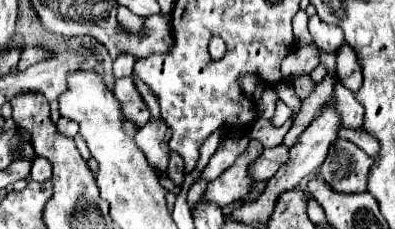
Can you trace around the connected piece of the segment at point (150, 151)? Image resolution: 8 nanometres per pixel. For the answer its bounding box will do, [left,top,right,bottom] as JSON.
[134,78,182,196]

